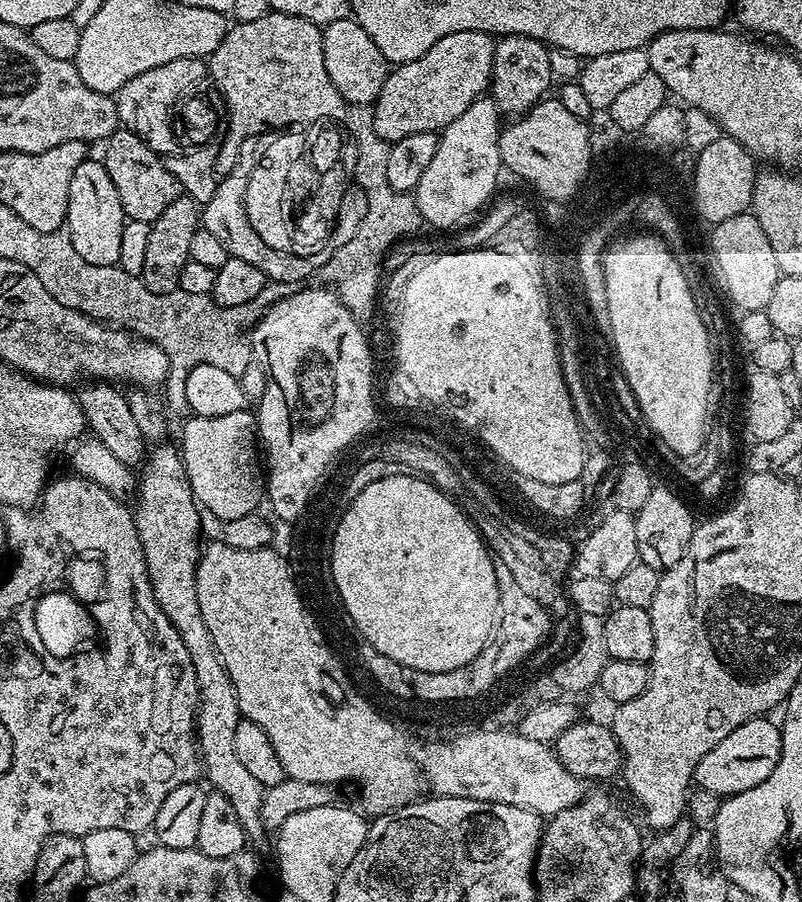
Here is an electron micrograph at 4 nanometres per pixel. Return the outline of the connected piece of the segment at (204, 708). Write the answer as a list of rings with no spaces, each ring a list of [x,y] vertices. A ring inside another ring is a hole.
[[[164,442],[147,453],[146,463],[138,476],[138,487],[134,495],[134,519],[140,541],[144,547],[144,557],[148,563],[148,577],[154,590],[158,606],[170,618],[178,630],[190,658],[194,662],[194,672],[200,687],[200,706],[196,710],[196,742],[202,757],[202,772],[212,783],[211,787],[230,798],[230,806],[244,827],[244,835],[249,841],[260,840],[266,835],[262,822],[262,798],[264,785],[253,778],[246,765],[238,759],[234,750],[234,730],[238,730],[240,707],[236,691],[226,669],[210,638],[210,630],[202,622],[196,593],[196,566],[200,560],[200,514],[196,498],[192,495],[181,453],[171,443]]]

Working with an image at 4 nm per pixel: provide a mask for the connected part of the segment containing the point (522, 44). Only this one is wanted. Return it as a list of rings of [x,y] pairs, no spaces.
[[[510,34],[501,36],[496,40],[496,49],[494,50],[494,66],[492,67],[492,82],[490,85],[490,95],[501,117],[519,118],[539,104],[541,100],[549,95],[548,87],[552,84],[552,56],[548,45],[543,44],[541,40],[526,38],[522,34]]]

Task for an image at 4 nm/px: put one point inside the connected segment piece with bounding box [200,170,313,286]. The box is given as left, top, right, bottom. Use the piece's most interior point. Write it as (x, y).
(225, 216)

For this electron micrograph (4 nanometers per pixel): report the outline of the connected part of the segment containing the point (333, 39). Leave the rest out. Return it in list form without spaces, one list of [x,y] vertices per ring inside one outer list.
[[[354,18],[330,22],[323,25],[324,41],[322,50],[326,58],[326,74],[348,106],[371,106],[376,103],[390,71],[387,58],[374,46],[374,38]]]

